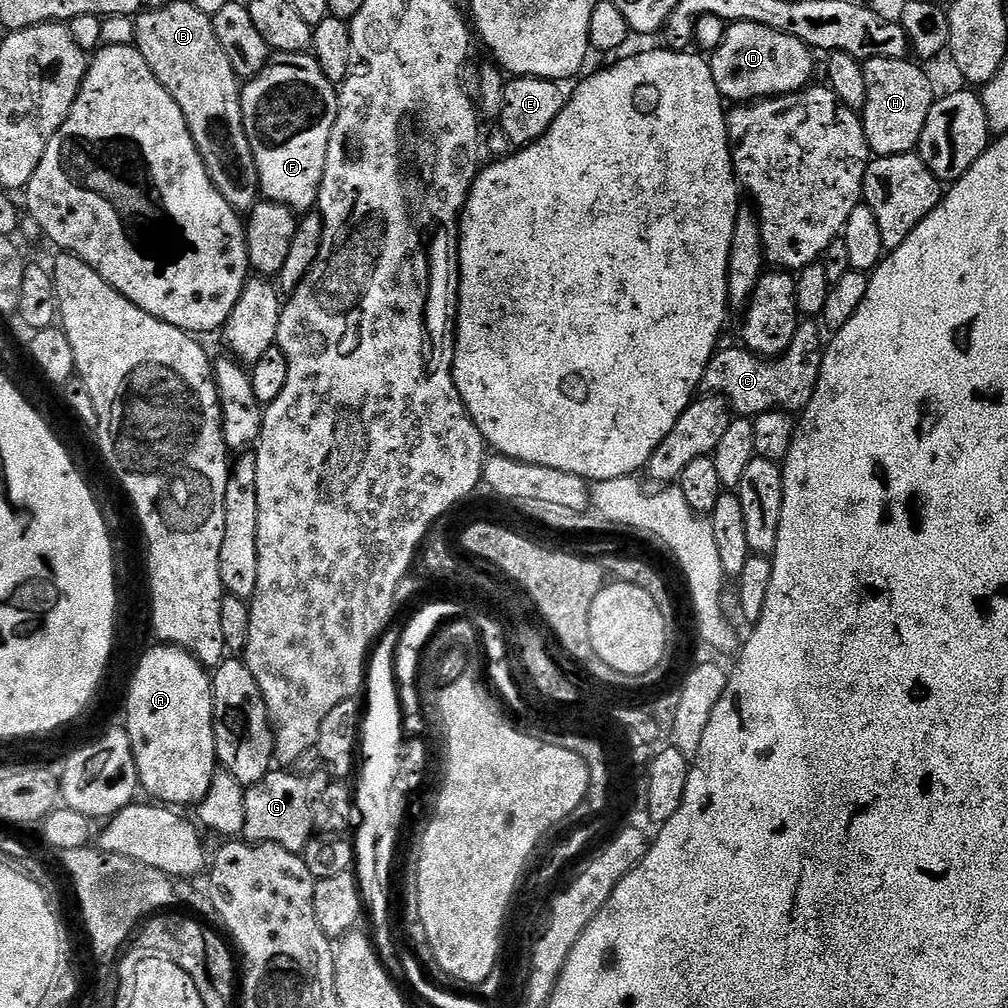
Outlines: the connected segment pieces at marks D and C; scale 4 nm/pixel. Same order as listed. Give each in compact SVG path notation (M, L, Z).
M736 18L736 21L734 21L733 24L729 23L727 27L725 27L724 37L722 38L720 45L718 45L711 53L710 63L712 65L712 73L714 74L714 78L716 79L716 83L720 85L723 95L725 97L731 98L731 96L734 95L735 92L737 92L737 94L740 95L739 99L741 101L748 102L753 99L752 92L760 92L756 94L775 93L777 89L779 89L776 87L778 87L779 84L782 83L788 75L798 75L799 72L802 71L803 68L806 67L808 64L808 52L810 53L809 45L805 44L804 41L800 39L800 37L792 35L791 31L775 27L759 18Z
M801 323L792 335L788 347L771 358L765 358L747 347L739 347L721 347L713 355L704 370L703 387L706 386L713 388L716 392L721 392L721 394L716 394L723 397L725 401L728 399L736 408L764 410L769 406L784 406L787 400L794 399L803 390L807 380L809 383L814 372L814 365L822 352L822 340L820 344L820 332L814 325Z

